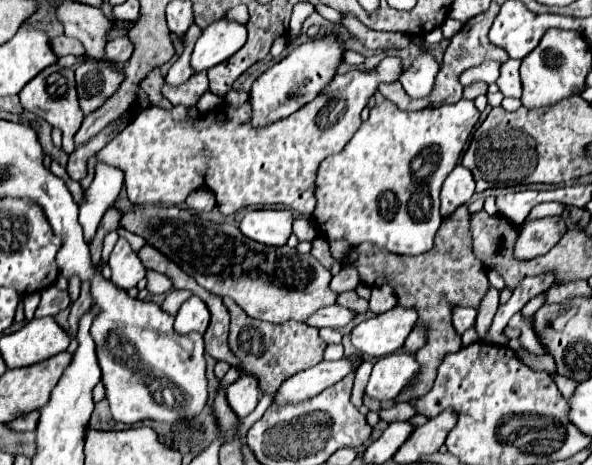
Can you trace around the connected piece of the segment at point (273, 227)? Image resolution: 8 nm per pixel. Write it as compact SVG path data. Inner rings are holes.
M249 210L239 222L239 230L253 242L285 246L291 236L291 224L291 210Z

